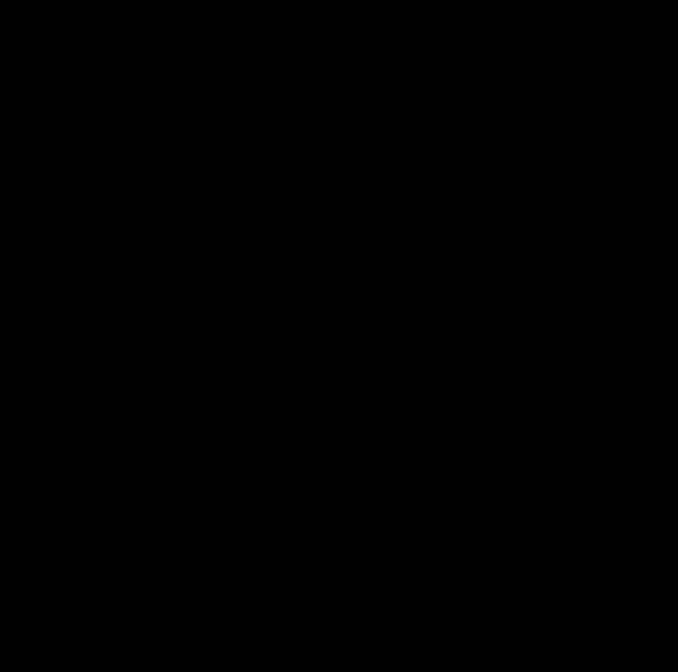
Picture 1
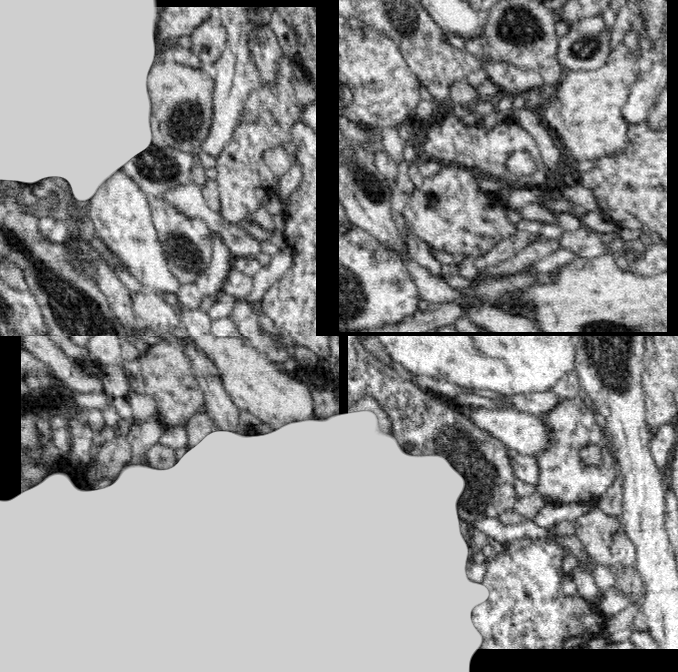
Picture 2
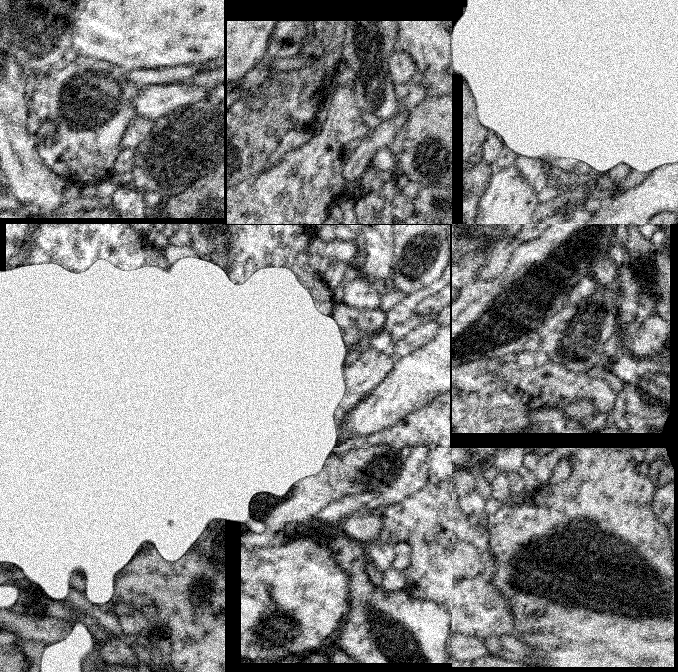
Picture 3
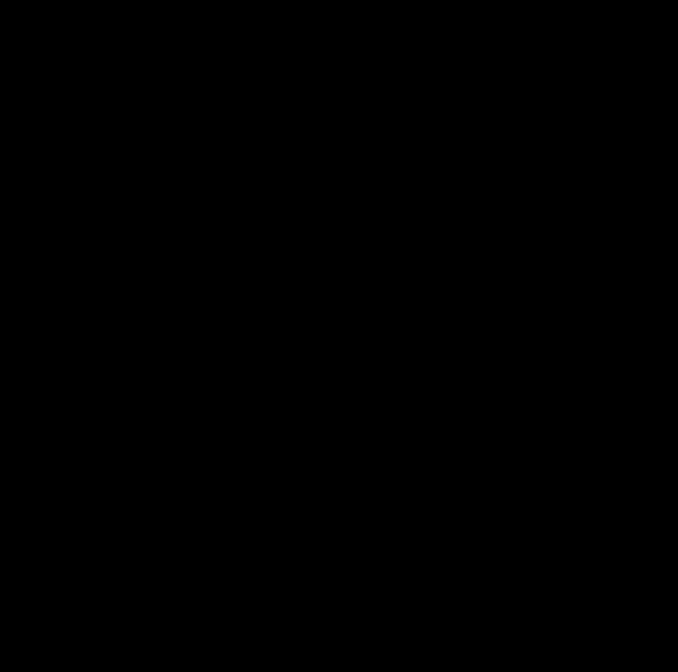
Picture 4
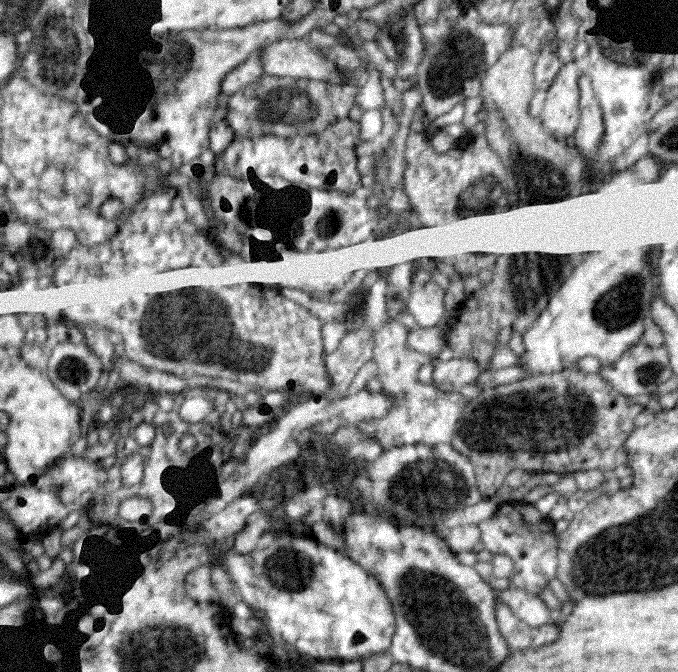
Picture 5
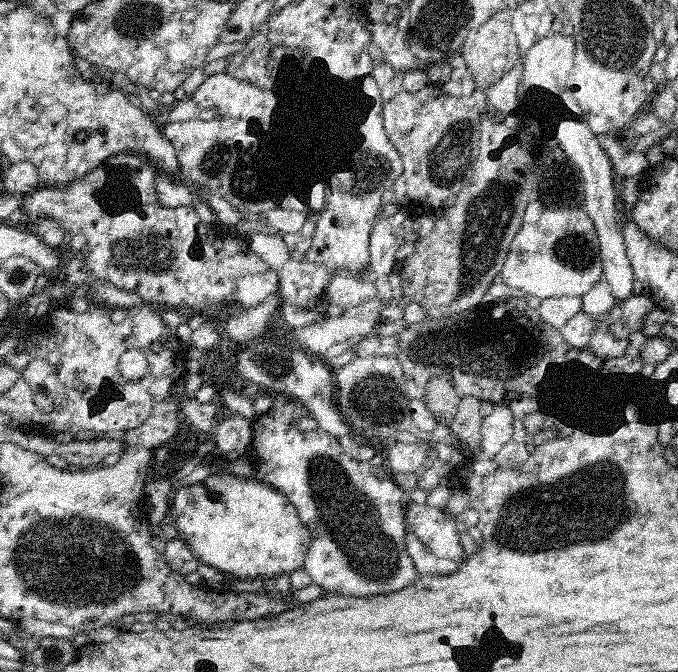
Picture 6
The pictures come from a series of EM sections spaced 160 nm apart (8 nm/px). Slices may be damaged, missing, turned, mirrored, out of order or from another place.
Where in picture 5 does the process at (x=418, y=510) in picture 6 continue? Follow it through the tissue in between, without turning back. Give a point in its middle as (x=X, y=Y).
(x=533, y=611)

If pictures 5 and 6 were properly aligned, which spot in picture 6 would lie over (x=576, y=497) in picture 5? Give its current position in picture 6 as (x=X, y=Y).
(x=510, y=441)

